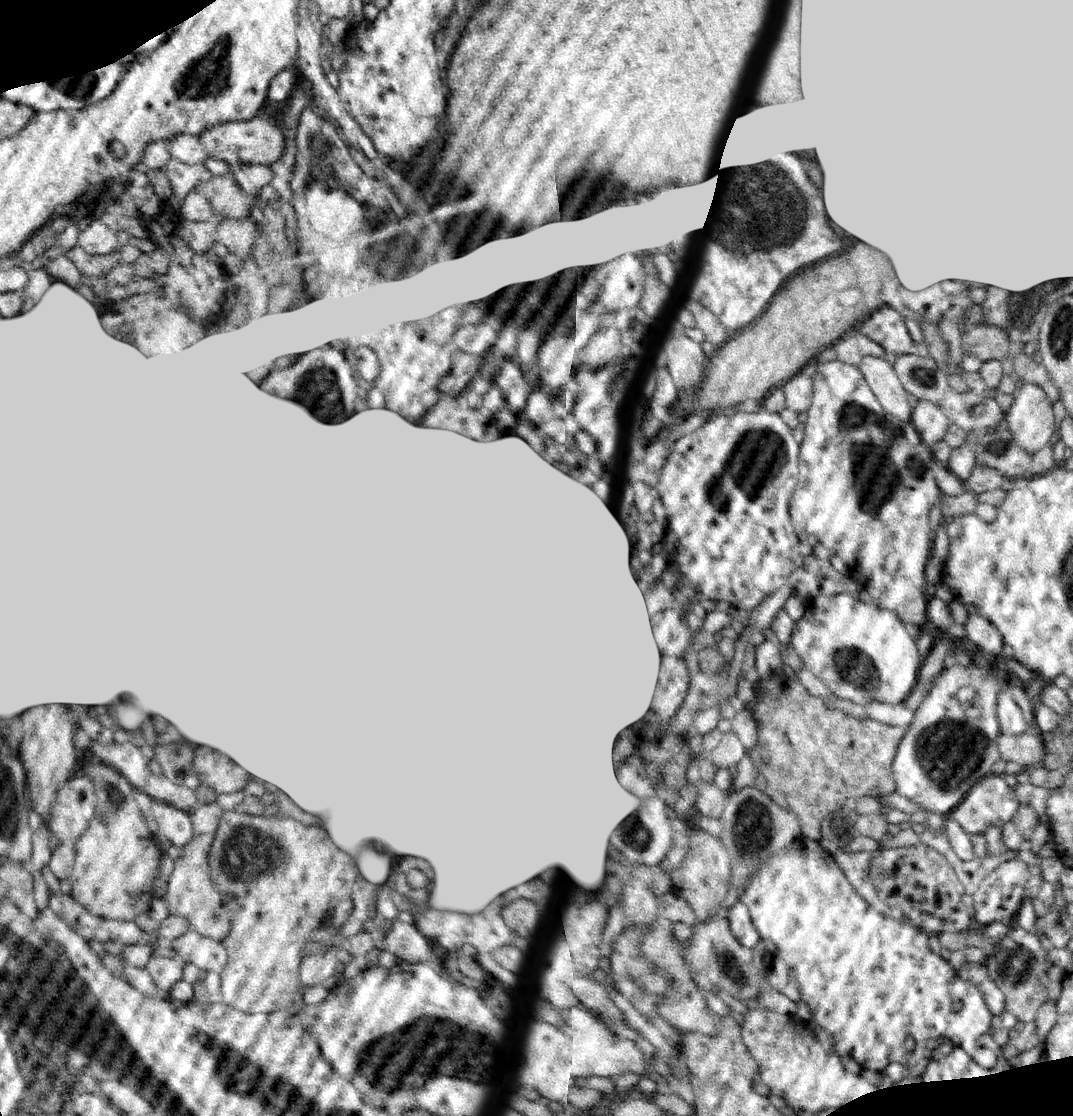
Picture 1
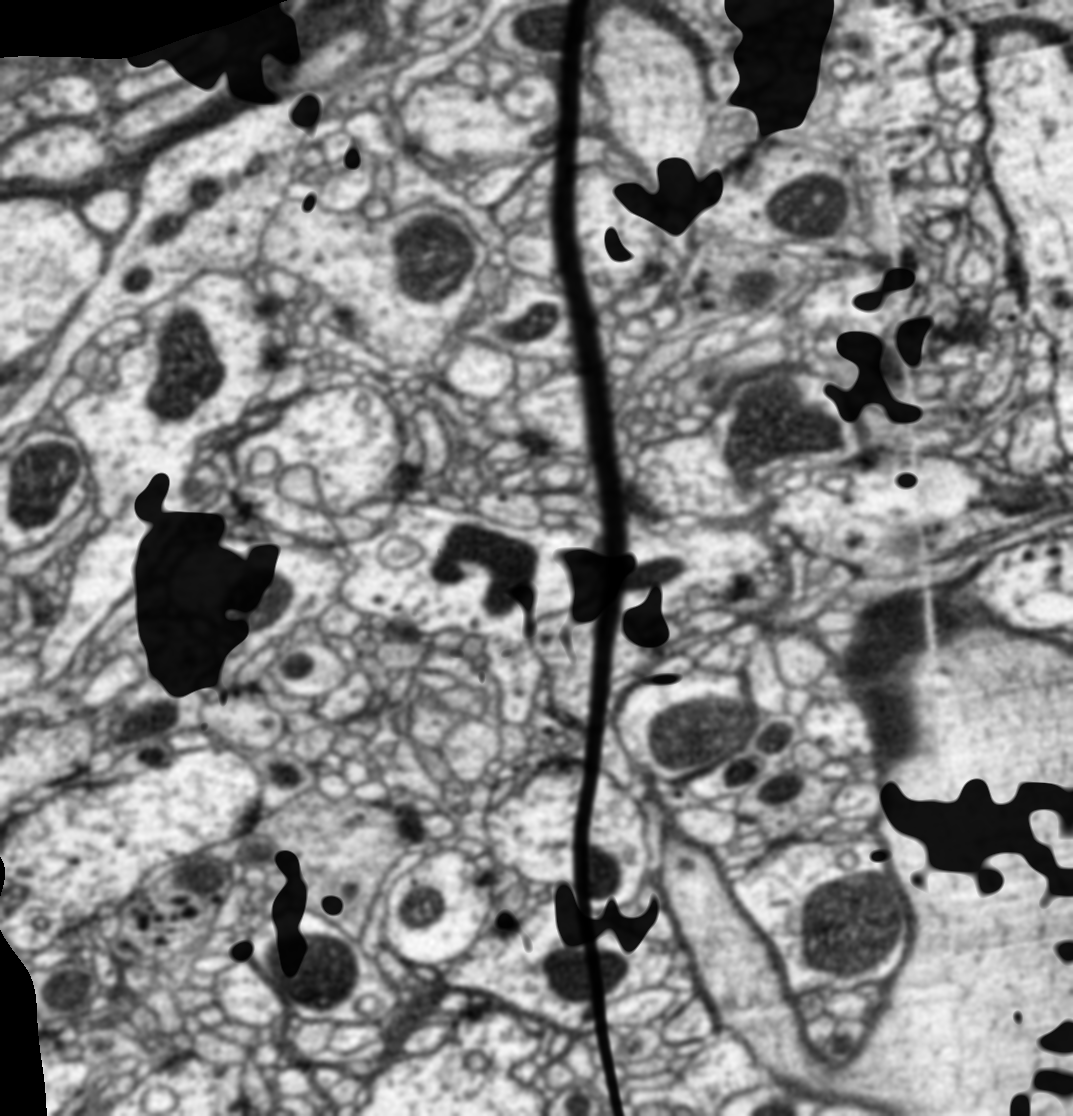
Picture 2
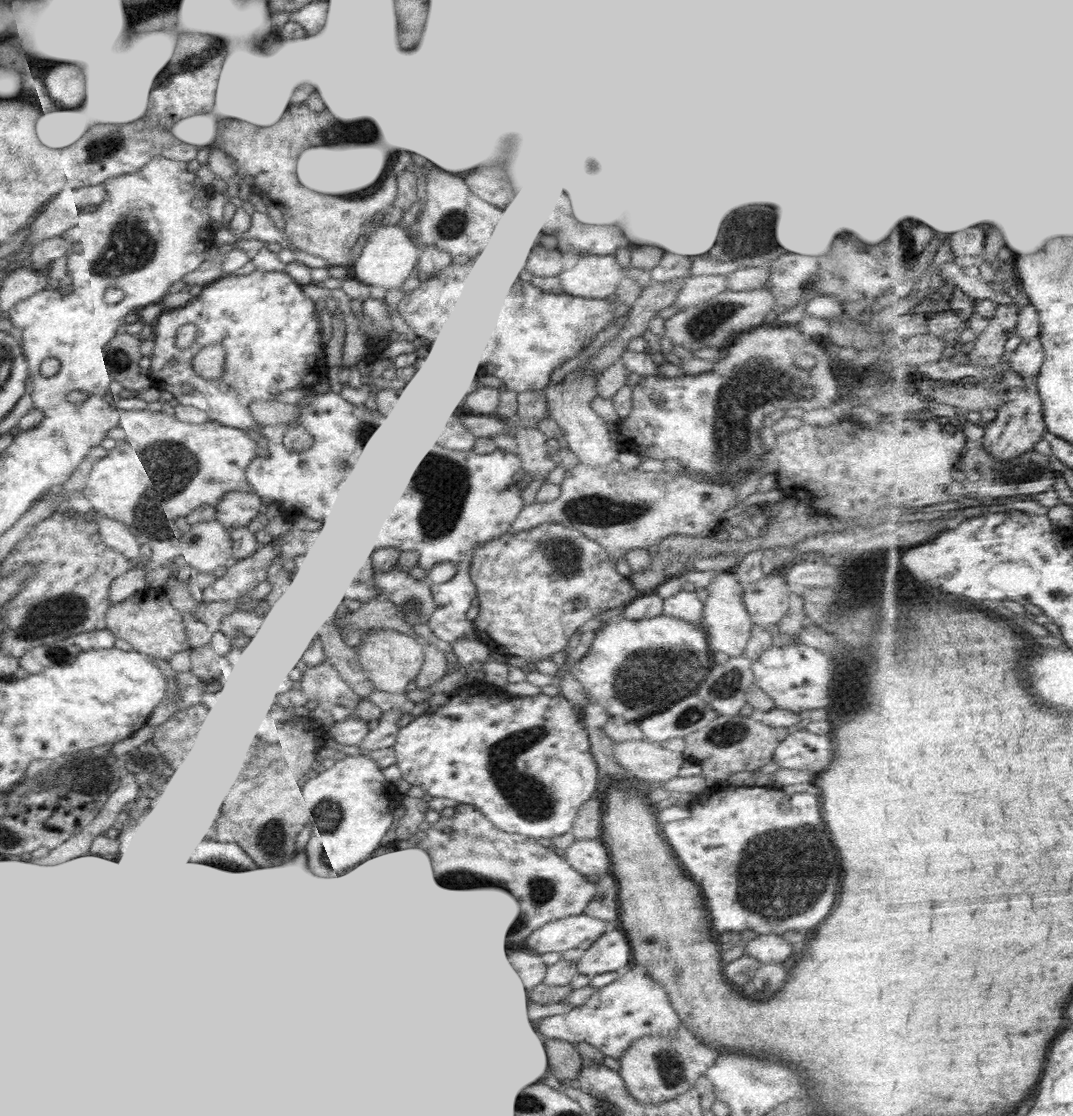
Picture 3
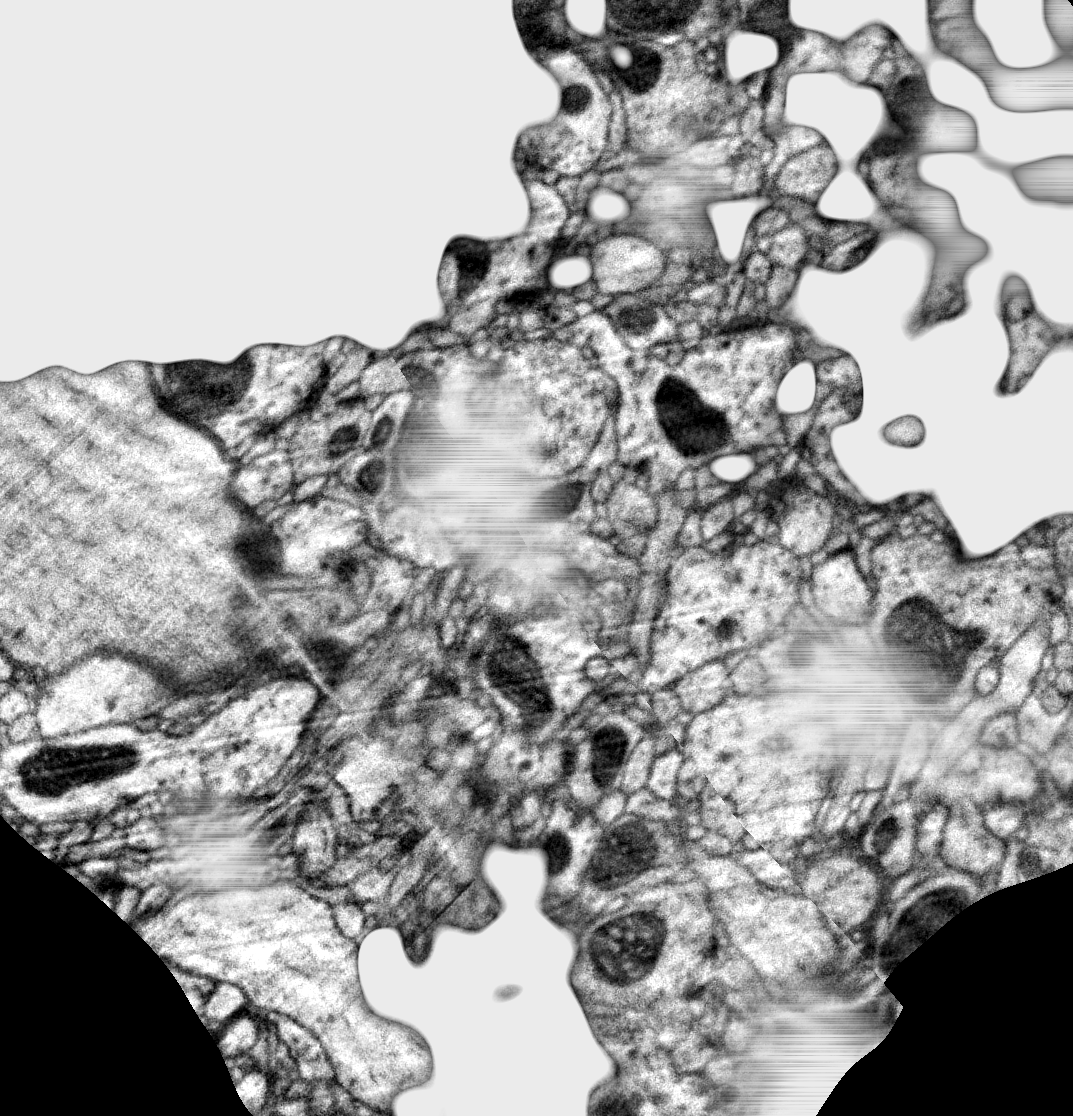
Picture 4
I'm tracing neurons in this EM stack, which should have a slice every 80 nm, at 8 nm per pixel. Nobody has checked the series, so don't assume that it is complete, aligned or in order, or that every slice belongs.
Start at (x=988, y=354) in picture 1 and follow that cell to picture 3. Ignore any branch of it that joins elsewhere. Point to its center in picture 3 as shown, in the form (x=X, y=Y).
(x=564, y=1065)

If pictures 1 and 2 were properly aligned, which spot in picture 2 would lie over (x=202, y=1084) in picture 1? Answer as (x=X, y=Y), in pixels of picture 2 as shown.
(x=208, y=156)

